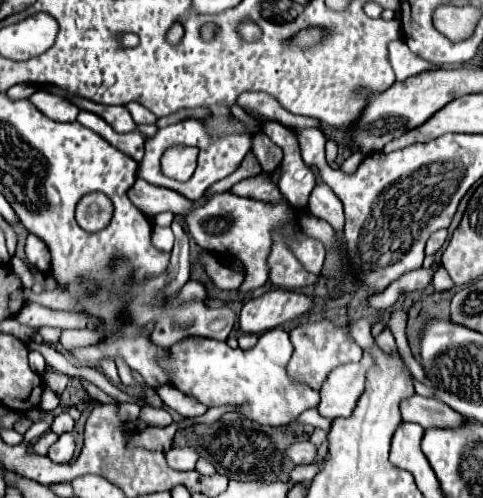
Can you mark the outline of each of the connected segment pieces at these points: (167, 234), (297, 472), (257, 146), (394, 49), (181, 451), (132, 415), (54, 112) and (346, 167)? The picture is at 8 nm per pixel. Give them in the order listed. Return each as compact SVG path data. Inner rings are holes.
M157 224L152 226L151 242L157 250L161 252L171 252L171 246L173 246L173 232L171 228L161 228Z
M295 466L291 472L291 480L293 482L311 482L317 474L319 474L319 466Z
M263 132L255 133L252 140L252 152L263 170L275 170L283 159L281 148L272 143Z
M397 40L397 42L391 42L389 46L389 60L391 60L391 66L395 70L395 76L397 80L405 80L409 76L415 76L419 72L425 72L425 70L435 70L437 66L415 56L409 46L405 44L405 40Z
M183 446L183 448L171 448L167 452L167 462L175 470L193 470L197 464L199 452L193 446Z
M119 403L117 406L122 421L135 421L139 418L141 408L136 403Z
M35 92L31 98L29 98L45 116L49 116L51 120L57 120L57 122L75 122L77 114L79 114L79 108L57 96L57 94L51 94L51 92Z
M353 152L353 154L341 164L341 170L343 170L345 174L353 174L353 172L357 170L357 166L361 164L361 160L363 160L363 156L361 156L359 152Z

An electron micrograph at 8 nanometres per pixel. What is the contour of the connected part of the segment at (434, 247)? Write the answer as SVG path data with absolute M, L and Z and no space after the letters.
M437 230L435 234L431 234L431 238L427 240L427 246L425 246L425 254L427 256L435 254L445 244L445 238L447 238L447 230Z

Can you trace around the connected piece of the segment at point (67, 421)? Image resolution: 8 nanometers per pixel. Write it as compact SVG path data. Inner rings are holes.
M61 414L61 416L57 416L55 420L53 420L53 424L51 424L51 432L55 432L55 434L65 434L65 432L71 432L73 430L73 418L69 416L69 414Z

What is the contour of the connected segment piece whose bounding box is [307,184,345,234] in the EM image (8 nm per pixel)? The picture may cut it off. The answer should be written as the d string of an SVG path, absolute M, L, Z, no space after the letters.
M317 184L309 196L309 212L327 220L335 232L343 232L343 206L339 202L339 198L331 192L331 188L327 184Z

